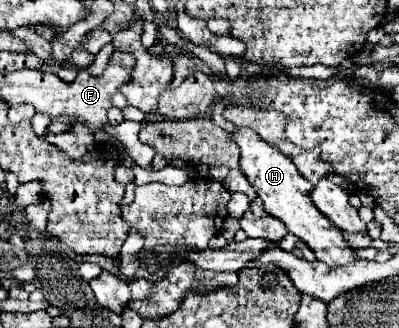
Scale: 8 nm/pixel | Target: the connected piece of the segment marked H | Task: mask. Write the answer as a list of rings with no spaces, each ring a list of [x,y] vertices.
[[[238,127],[232,139],[240,145],[240,169],[252,183],[258,197],[262,199],[266,213],[280,219],[286,225],[286,229],[294,233],[298,239],[302,239],[314,251],[316,259],[326,263],[328,267],[334,267],[336,263],[358,261],[356,249],[352,249],[344,239],[346,233],[338,229],[328,217],[324,217],[324,213],[310,201],[310,197],[306,197],[306,185],[310,185],[310,181],[306,181],[298,173],[290,157],[264,143],[252,129],[246,127]]]

